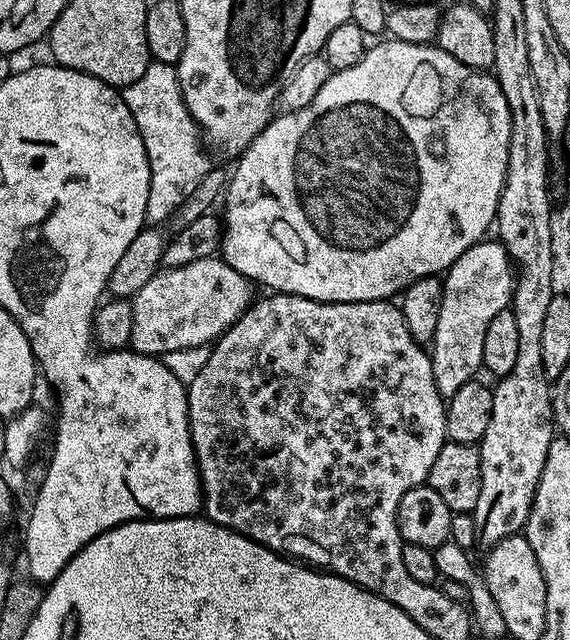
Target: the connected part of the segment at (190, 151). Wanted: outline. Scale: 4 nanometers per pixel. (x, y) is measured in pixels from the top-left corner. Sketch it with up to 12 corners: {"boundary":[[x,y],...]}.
{"boundary":[[176,66],[122,93],[150,164],[145,223],[167,223],[214,168]]}

